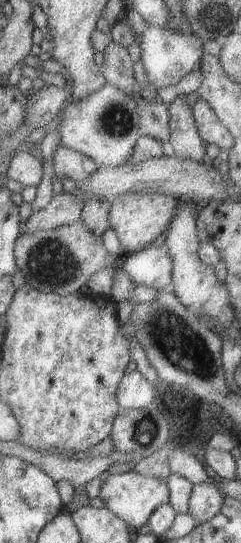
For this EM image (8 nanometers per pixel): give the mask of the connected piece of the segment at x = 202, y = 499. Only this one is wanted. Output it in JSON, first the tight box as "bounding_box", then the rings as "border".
{"bounding_box":[188,482,224,523],"border":[[[212,482],[197,484],[189,500],[188,514],[192,515],[199,523],[213,519],[222,508],[224,494]]]}

